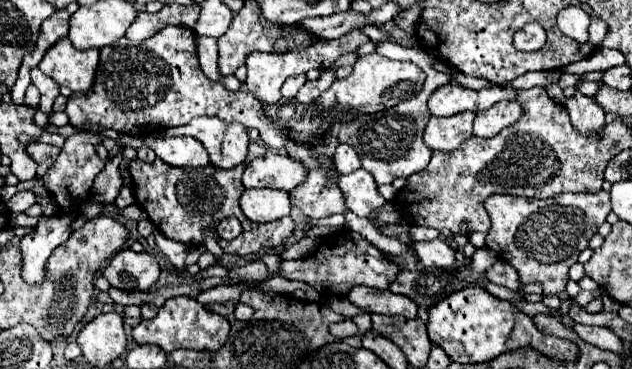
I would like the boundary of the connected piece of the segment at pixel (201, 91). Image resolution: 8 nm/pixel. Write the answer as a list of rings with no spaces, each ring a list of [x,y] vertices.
[[[168,25],[150,39],[138,43],[138,45],[108,45],[100,49],[100,65],[96,71],[96,81],[90,87],[88,93],[72,93],[68,97],[66,113],[70,117],[70,123],[78,129],[84,131],[100,131],[102,127],[116,129],[118,133],[126,135],[146,135],[146,133],[158,133],[160,129],[166,127],[176,127],[176,125],[186,125],[194,117],[208,115],[208,117],[220,117],[226,123],[242,123],[246,127],[256,127],[260,131],[260,137],[264,145],[276,151],[284,151],[286,141],[290,139],[286,127],[278,119],[268,119],[262,103],[252,97],[252,93],[242,93],[242,91],[228,91],[224,89],[218,81],[208,79],[198,63],[198,51],[196,51],[196,33],[192,29],[184,27],[174,27]]]

